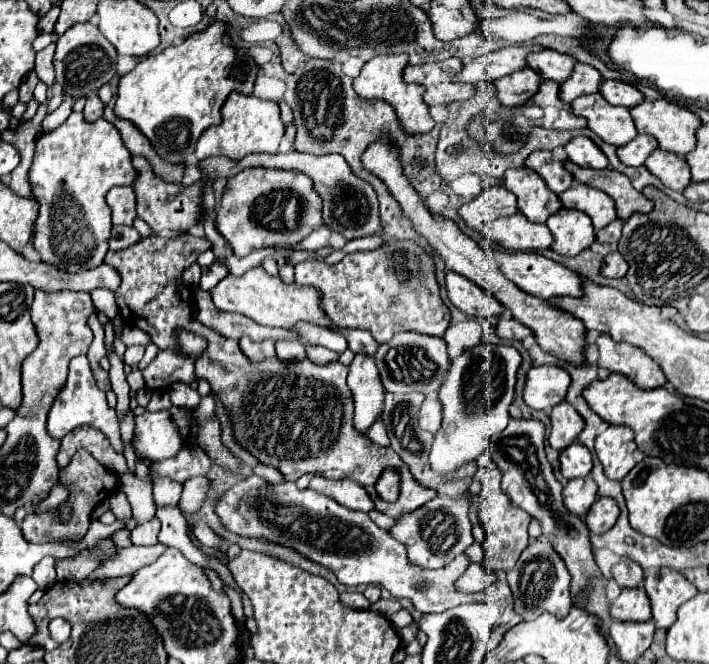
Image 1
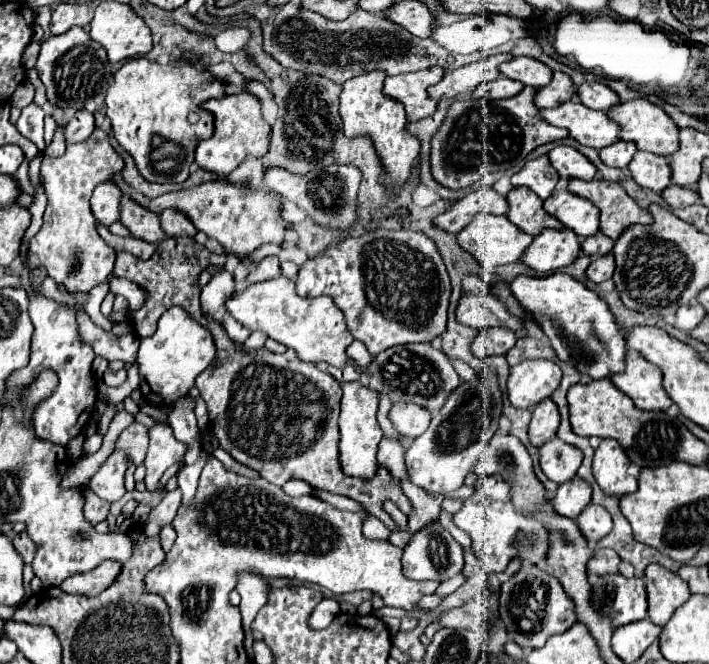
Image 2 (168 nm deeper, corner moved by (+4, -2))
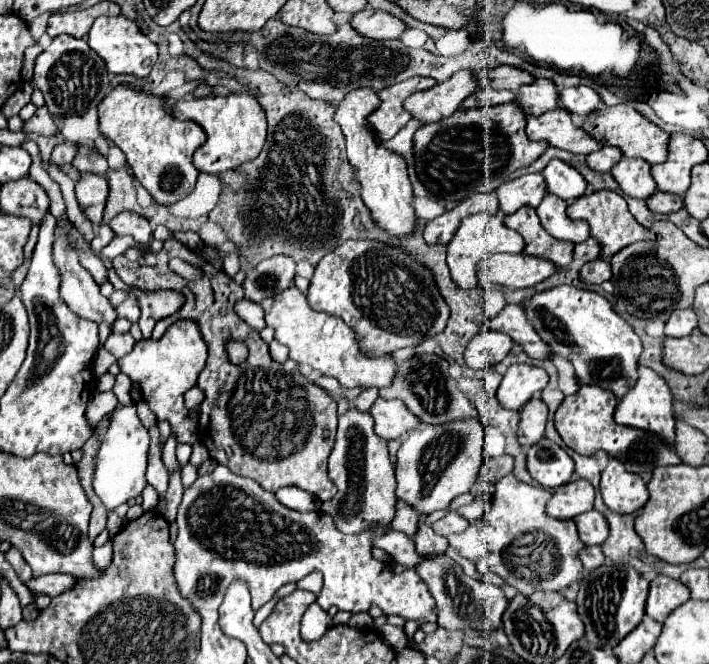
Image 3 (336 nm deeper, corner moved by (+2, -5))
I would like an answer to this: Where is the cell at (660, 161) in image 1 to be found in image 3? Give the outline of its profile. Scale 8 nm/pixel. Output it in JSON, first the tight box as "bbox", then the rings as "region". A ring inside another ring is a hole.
{"bbox":[612,157,658,199],"region":[[[624,157],[616,167],[612,167],[612,175],[626,195],[636,199],[648,199],[658,189],[650,169],[652,167],[648,161]]]}

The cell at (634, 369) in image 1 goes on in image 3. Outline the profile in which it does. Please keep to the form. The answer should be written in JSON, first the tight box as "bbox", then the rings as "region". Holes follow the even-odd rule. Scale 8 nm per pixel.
{"bbox":[614,365,676,443],"region":[[[640,365],[638,367],[638,381],[620,399],[620,403],[616,407],[616,413],[614,413],[614,419],[620,425],[632,425],[632,427],[638,427],[638,429],[654,431],[664,441],[674,443],[674,423],[676,423],[676,417],[674,417],[674,409],[672,409],[672,401],[674,401],[674,397],[670,393],[670,387],[666,385],[666,381],[656,371]]]}

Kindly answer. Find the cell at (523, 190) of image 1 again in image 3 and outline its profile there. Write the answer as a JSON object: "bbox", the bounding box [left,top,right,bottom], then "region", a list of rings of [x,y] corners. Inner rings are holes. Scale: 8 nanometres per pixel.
{"bbox":[504,205,574,269],"region":[[[524,205],[520,207],[516,213],[506,215],[504,223],[510,229],[516,229],[524,241],[526,241],[526,255],[536,255],[536,257],[544,257],[548,261],[552,261],[554,265],[558,265],[560,269],[568,267],[572,261],[572,251],[574,251],[574,243],[568,241],[560,241],[556,237],[552,237],[540,223],[536,209]]]}

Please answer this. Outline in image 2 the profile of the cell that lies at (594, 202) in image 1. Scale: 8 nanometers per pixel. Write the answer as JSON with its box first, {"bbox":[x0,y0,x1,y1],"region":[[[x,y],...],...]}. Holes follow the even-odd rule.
{"bbox":[544,190,598,236],"region":[[[568,190],[554,192],[550,198],[544,200],[544,210],[558,218],[568,230],[576,232],[578,236],[592,236],[598,232],[598,210],[580,196],[568,194]]]}

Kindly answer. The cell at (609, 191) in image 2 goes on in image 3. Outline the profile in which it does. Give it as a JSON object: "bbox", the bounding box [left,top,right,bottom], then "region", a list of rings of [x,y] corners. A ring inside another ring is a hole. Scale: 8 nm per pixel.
{"bbox":[568,189,656,259],"region":[[[608,189],[594,191],[590,195],[582,195],[576,201],[572,201],[568,205],[568,217],[586,219],[590,223],[590,233],[592,233],[592,237],[596,237],[600,241],[602,257],[606,257],[606,259],[612,257],[614,253],[618,253],[620,249],[624,249],[624,245],[632,245],[632,243],[644,241],[644,239],[648,239],[648,241],[656,239],[656,235],[650,229],[646,229],[644,225],[640,225],[634,219],[634,215],[628,211],[624,197],[614,191],[608,191]]]}

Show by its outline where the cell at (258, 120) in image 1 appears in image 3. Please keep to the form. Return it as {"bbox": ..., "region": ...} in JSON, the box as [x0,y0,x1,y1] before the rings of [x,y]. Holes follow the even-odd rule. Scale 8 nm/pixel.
{"bbox":[172,93,266,175],"region":[[[230,93],[230,95],[218,95],[218,97],[202,97],[202,99],[180,99],[172,105],[174,117],[178,119],[190,119],[200,123],[200,127],[206,131],[208,139],[206,143],[196,151],[194,165],[196,169],[220,175],[228,169],[236,169],[242,163],[254,159],[266,139],[266,113],[260,107],[260,103],[246,93]]]}

